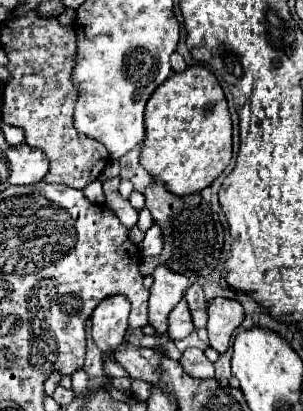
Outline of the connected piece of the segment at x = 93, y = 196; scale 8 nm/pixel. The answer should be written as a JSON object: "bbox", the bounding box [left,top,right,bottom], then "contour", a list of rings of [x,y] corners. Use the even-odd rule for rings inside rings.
{"bbox":[84,180,106,204],"contour":[[[94,180],[94,182],[90,182],[86,188],[84,188],[84,194],[86,194],[86,198],[92,202],[92,204],[104,204],[106,202],[106,198],[104,198],[104,192],[102,192],[102,182],[100,180]]]}

